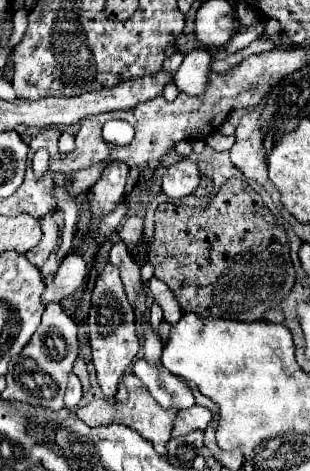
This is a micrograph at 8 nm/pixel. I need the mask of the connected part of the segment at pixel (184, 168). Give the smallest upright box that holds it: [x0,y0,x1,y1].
[162,158,200,198]

